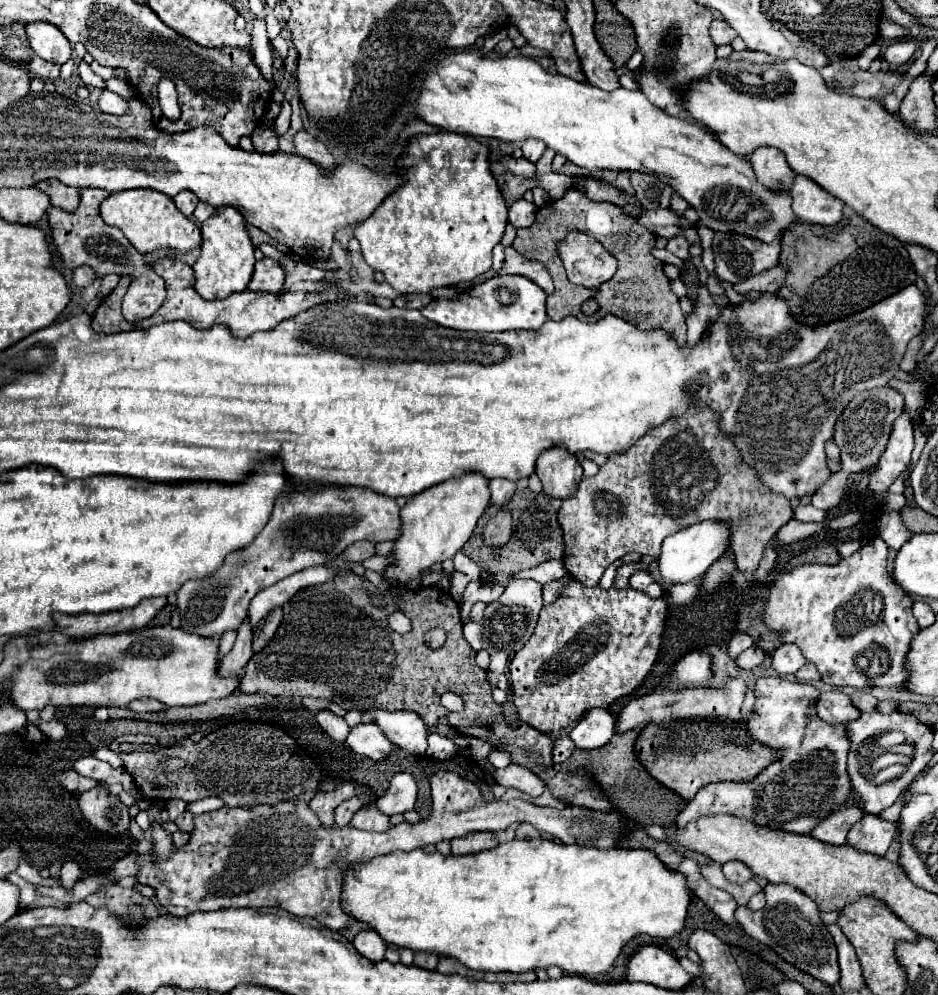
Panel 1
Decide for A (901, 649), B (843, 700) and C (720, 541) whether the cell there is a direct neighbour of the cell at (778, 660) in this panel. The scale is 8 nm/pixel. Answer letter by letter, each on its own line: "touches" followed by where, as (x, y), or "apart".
A: touches (798, 647)
B: apart
C: apart

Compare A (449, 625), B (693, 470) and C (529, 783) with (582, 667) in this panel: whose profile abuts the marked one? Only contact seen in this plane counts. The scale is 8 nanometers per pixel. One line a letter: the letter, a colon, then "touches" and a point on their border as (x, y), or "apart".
A: touches (533, 727)
B: touches (584, 584)
C: apart

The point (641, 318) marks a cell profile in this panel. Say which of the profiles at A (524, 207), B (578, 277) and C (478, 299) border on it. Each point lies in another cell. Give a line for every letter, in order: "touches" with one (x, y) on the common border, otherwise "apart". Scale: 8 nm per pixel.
A: touches (532, 224)
B: touches (602, 247)
C: touches (545, 307)

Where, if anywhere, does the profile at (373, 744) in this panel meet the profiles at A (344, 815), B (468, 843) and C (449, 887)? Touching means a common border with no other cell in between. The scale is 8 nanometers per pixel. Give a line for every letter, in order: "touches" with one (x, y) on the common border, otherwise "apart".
A: apart
B: apart
C: apart

